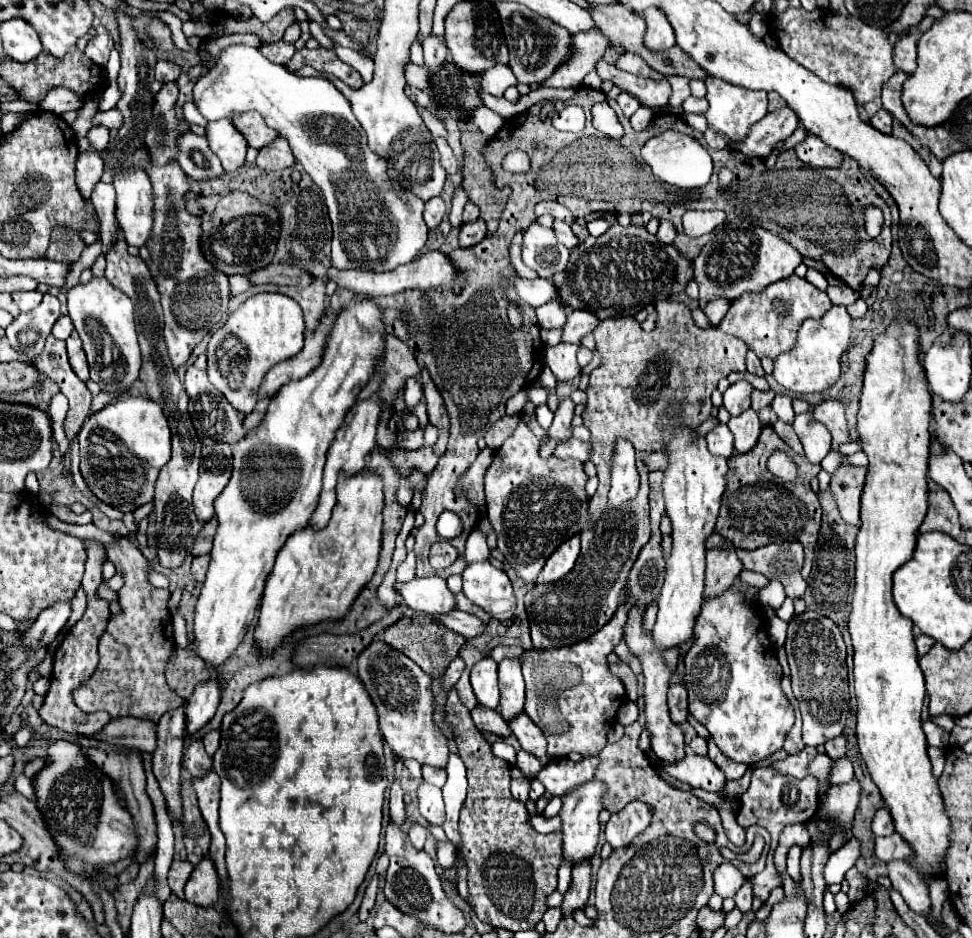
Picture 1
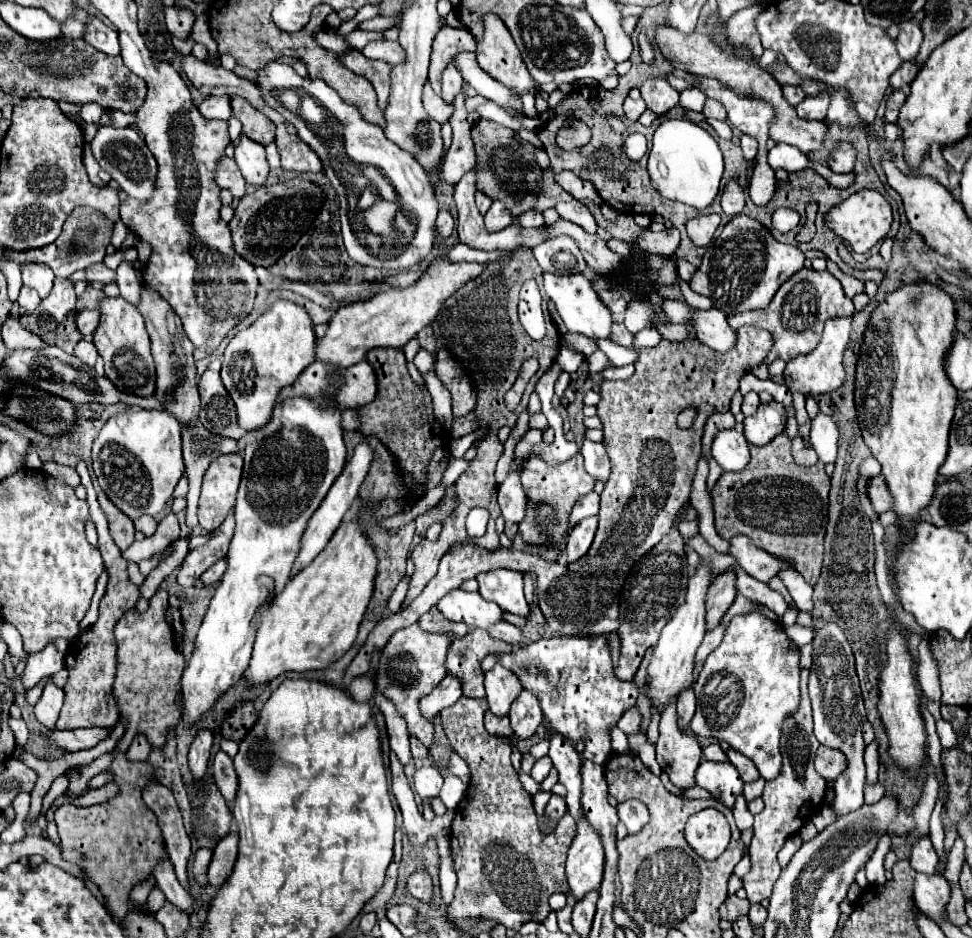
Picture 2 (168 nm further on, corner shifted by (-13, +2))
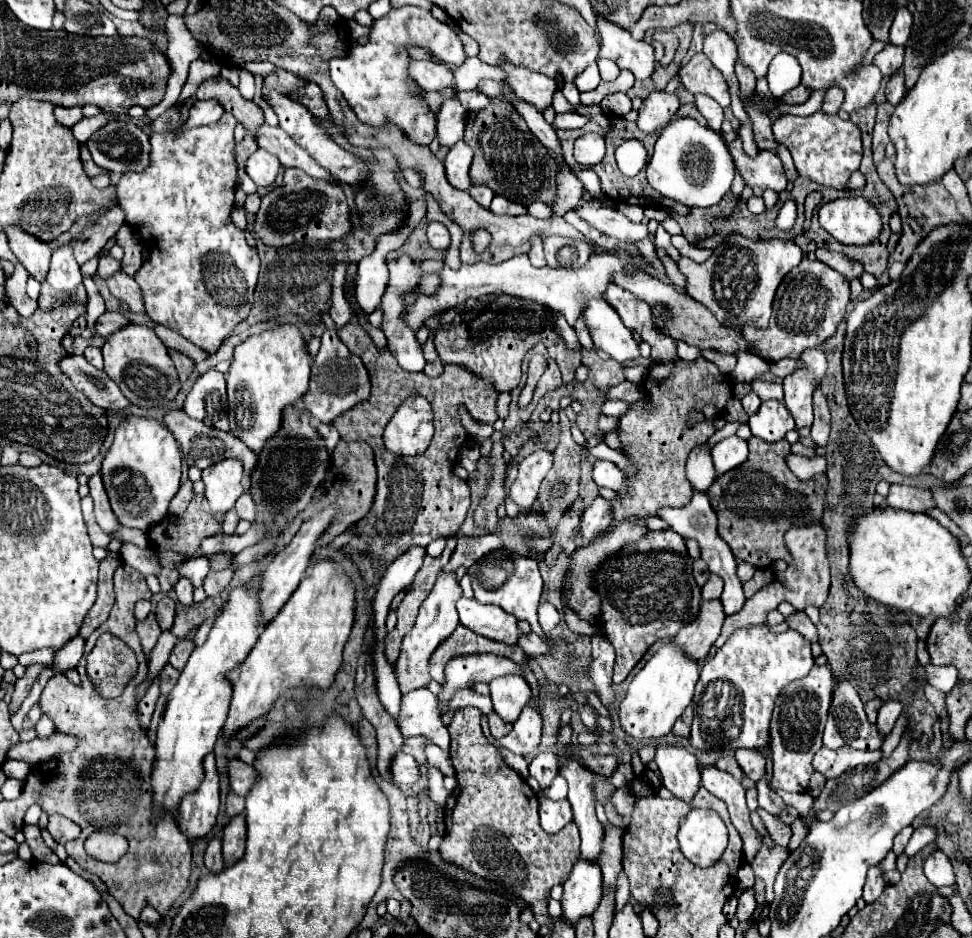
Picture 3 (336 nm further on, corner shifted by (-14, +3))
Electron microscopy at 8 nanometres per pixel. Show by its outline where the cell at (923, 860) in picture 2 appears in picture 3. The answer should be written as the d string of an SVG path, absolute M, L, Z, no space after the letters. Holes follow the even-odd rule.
M941 850L933 852L933 854L925 860L923 870L925 870L925 876L929 878L929 882L935 884L937 888L941 888L941 886L953 886L953 884L955 884L955 872L953 872L951 860L949 860L949 856L943 854Z

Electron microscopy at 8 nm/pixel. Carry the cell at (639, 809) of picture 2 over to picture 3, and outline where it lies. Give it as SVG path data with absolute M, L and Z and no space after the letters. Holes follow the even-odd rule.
M631 784L615 790L611 794L611 804L615 806L615 810L621 816L631 816L633 814L633 804L635 804L635 796L633 796L633 790L631 790Z

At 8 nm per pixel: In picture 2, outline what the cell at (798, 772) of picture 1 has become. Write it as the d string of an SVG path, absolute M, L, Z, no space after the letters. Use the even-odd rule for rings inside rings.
M820 745L818 755L814 759L814 765L816 765L816 771L826 781L834 781L842 773L842 769L846 769L846 757L844 757L844 753L840 753L836 749Z

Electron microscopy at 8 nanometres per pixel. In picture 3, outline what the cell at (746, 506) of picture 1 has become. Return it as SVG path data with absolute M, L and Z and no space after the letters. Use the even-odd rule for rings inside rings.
M753 436L749 440L749 458L719 476L707 490L719 518L717 532L731 546L737 562L749 562L755 568L767 568L777 560L791 562L791 554L783 544L783 532L791 524L807 524L807 520L819 520L823 514L827 476L819 474L809 482L801 482L785 464L787 454L787 440L765 442Z

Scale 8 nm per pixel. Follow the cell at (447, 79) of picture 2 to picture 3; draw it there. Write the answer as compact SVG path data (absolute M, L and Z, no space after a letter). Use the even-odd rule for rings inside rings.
M449 98L443 102L441 112L437 114L437 138L445 148L453 148L459 140L463 140L465 130L465 108L457 98Z

